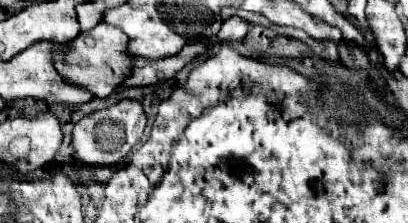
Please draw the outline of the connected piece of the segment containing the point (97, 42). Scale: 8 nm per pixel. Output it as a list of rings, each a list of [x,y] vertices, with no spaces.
[[[100,23],[90,31],[82,31],[70,43],[66,43],[62,47],[52,47],[50,57],[56,67],[56,73],[62,77],[64,83],[80,87],[80,89],[92,93],[92,97],[104,99],[112,93],[112,87],[116,87],[116,83],[120,83],[120,79],[124,79],[124,75],[128,75],[128,71],[134,65],[124,53],[126,43],[128,43],[128,39],[118,27]]]

